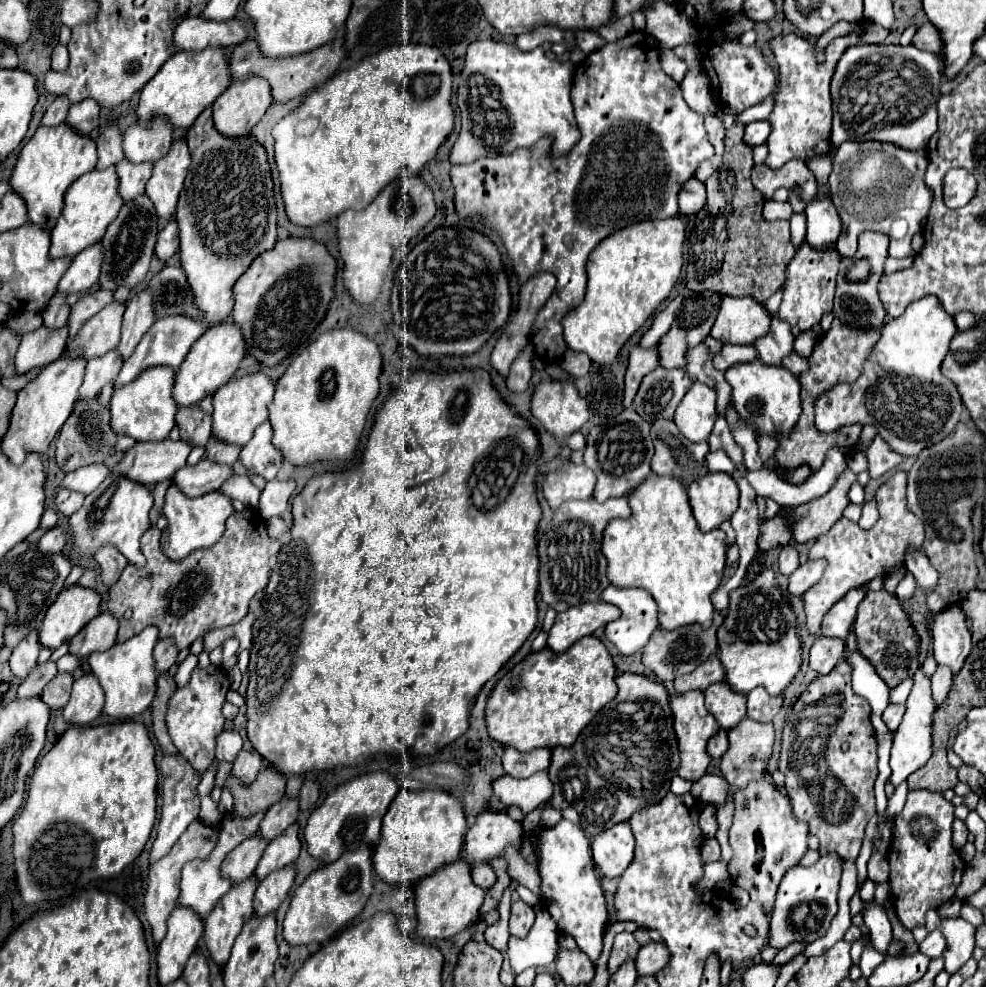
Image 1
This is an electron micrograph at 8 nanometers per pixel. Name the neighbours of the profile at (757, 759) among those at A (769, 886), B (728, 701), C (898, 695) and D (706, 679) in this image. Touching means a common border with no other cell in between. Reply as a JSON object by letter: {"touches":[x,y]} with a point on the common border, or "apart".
{"A":{"touches":[750,781]},"B":{"touches":[736,723]},"C":"apart","D":"apart"}

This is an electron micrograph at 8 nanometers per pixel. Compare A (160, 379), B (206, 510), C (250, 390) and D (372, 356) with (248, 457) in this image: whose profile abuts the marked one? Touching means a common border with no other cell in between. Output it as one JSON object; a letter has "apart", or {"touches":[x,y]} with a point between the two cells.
{"A":"apart","B":"apart","C":{"touches":[254,431]},"D":{"touches":[274,445]}}

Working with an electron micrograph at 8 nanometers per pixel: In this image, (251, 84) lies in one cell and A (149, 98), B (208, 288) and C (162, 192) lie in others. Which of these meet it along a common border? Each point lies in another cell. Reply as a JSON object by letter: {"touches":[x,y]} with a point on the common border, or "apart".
{"A":{"touches":[221,94]},"B":{"touches":[220,131]},"C":"apart"}

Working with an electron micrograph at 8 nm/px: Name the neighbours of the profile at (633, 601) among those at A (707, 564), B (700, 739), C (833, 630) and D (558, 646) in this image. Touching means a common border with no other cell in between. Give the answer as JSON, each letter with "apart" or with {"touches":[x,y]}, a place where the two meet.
{"A":{"touches":[642,589]},"B":"apart","C":"apart","D":{"touches":[616,606]}}

